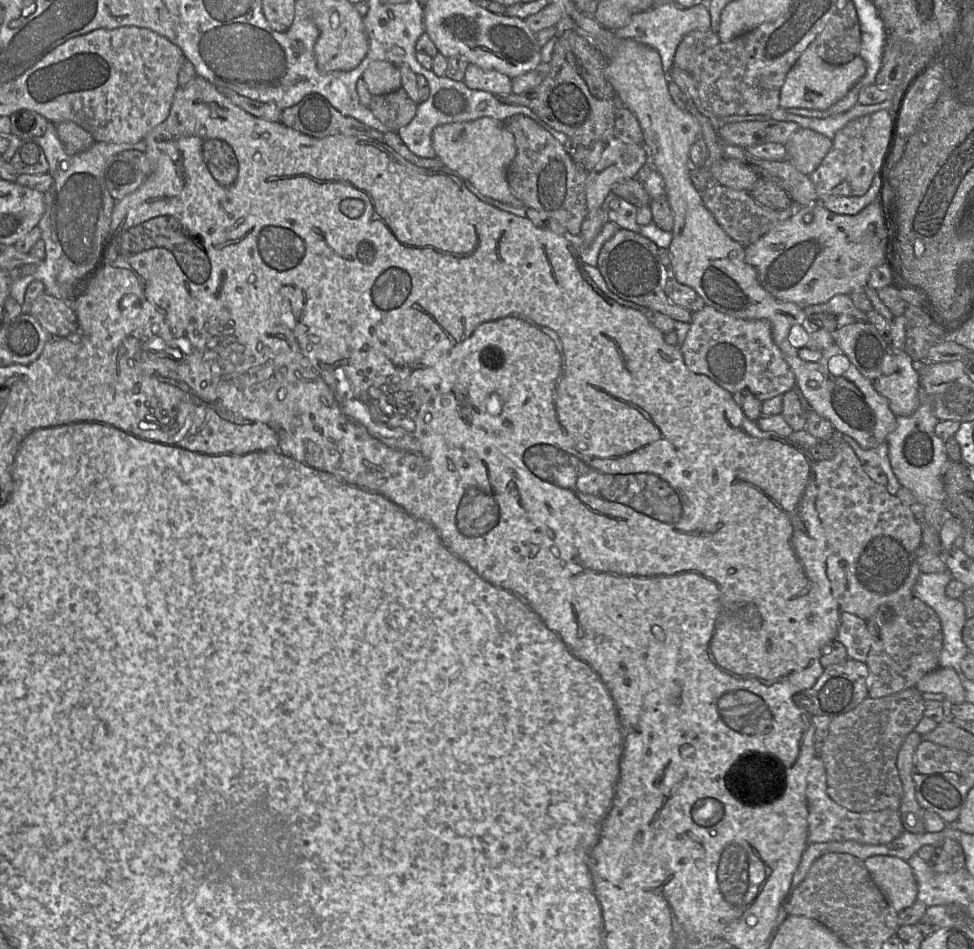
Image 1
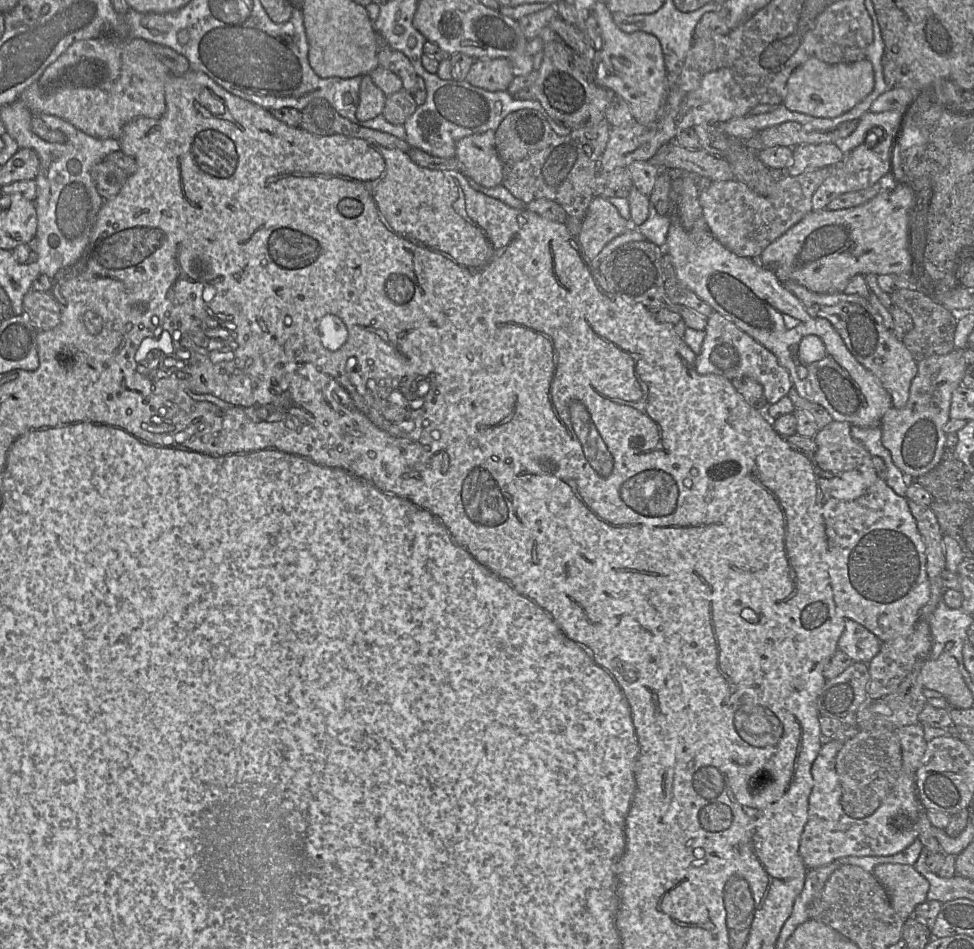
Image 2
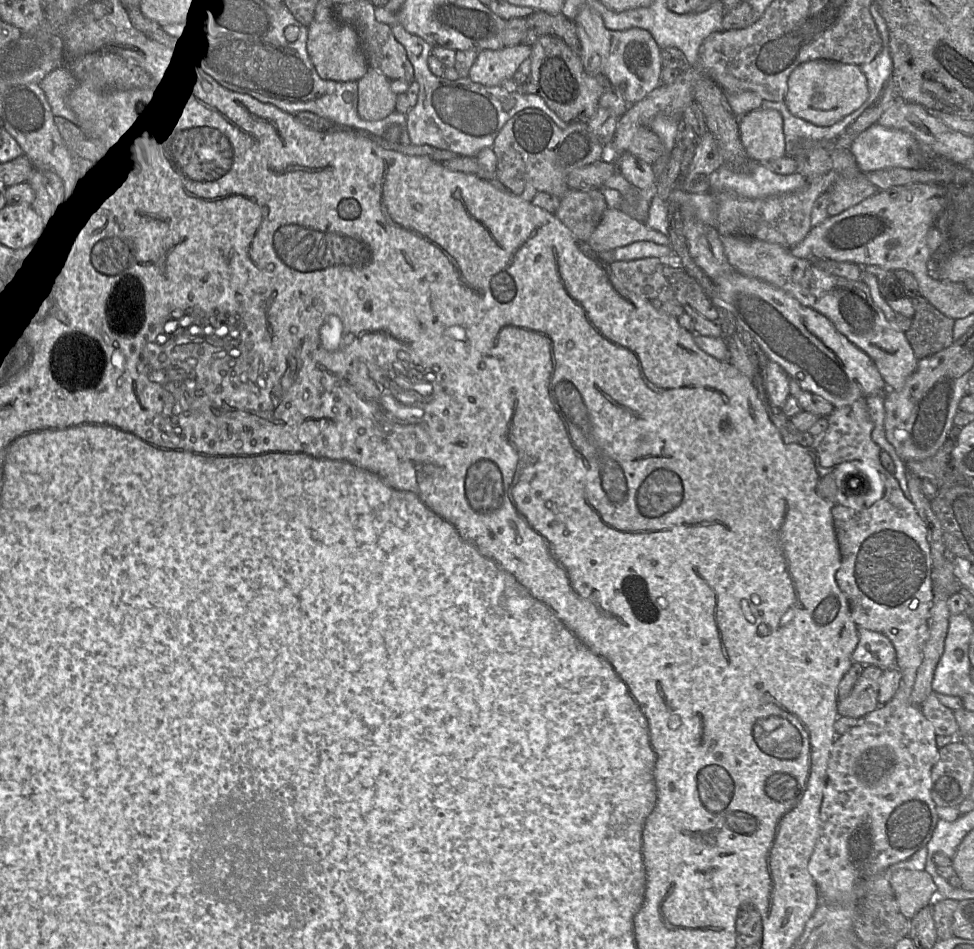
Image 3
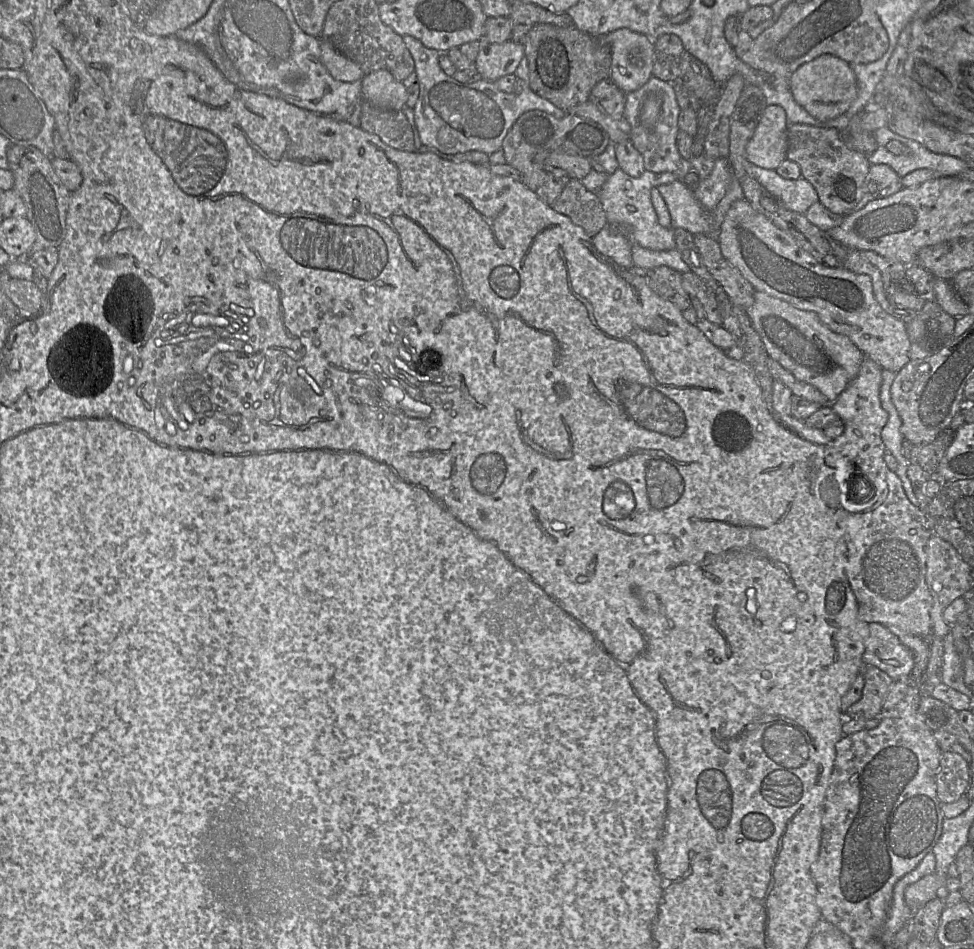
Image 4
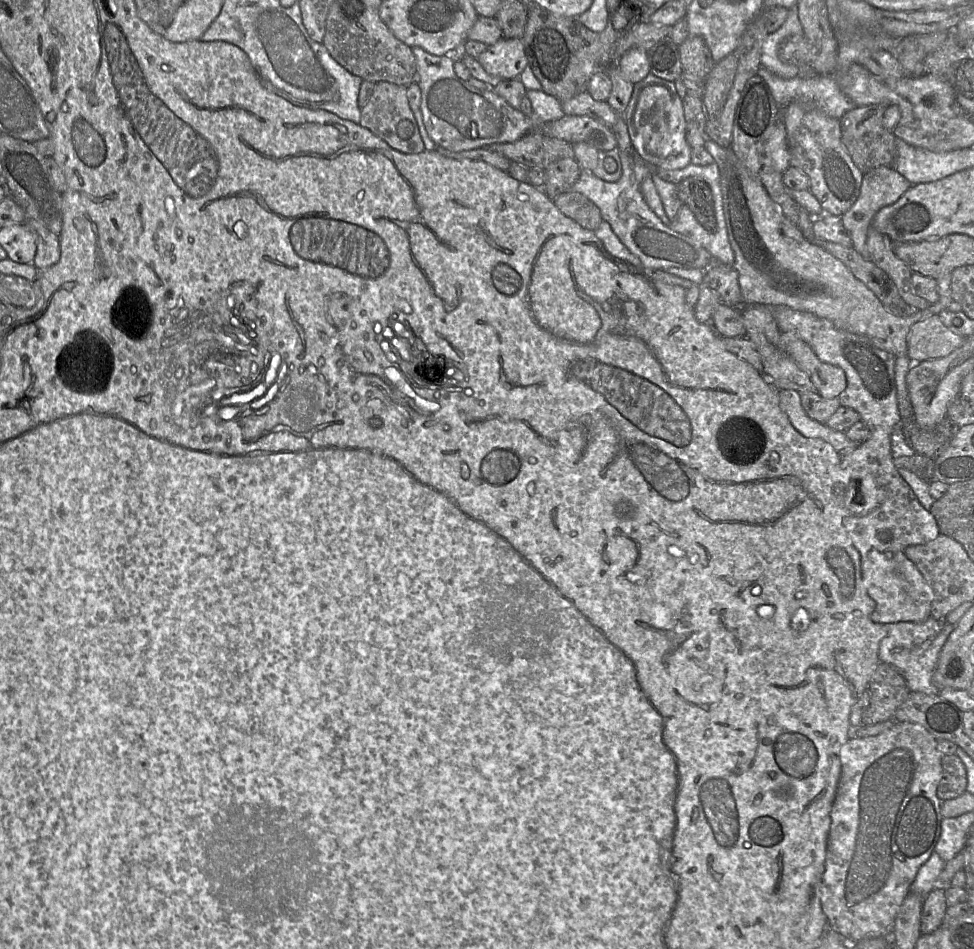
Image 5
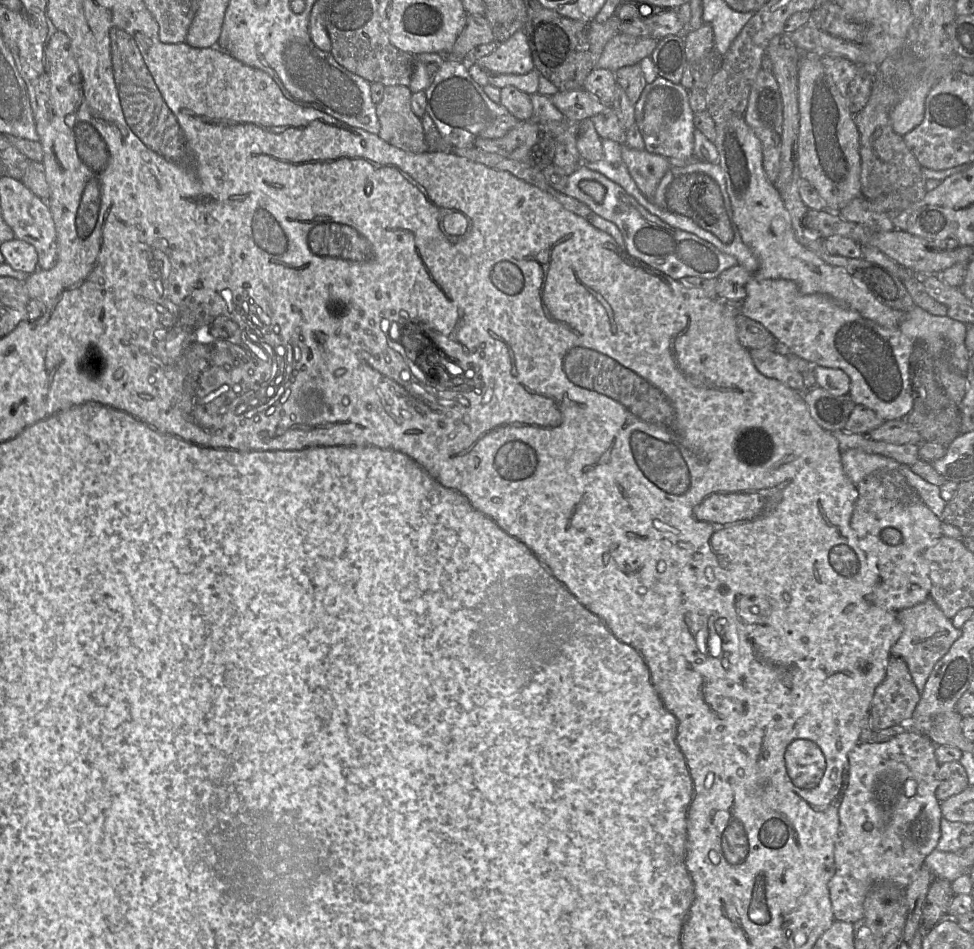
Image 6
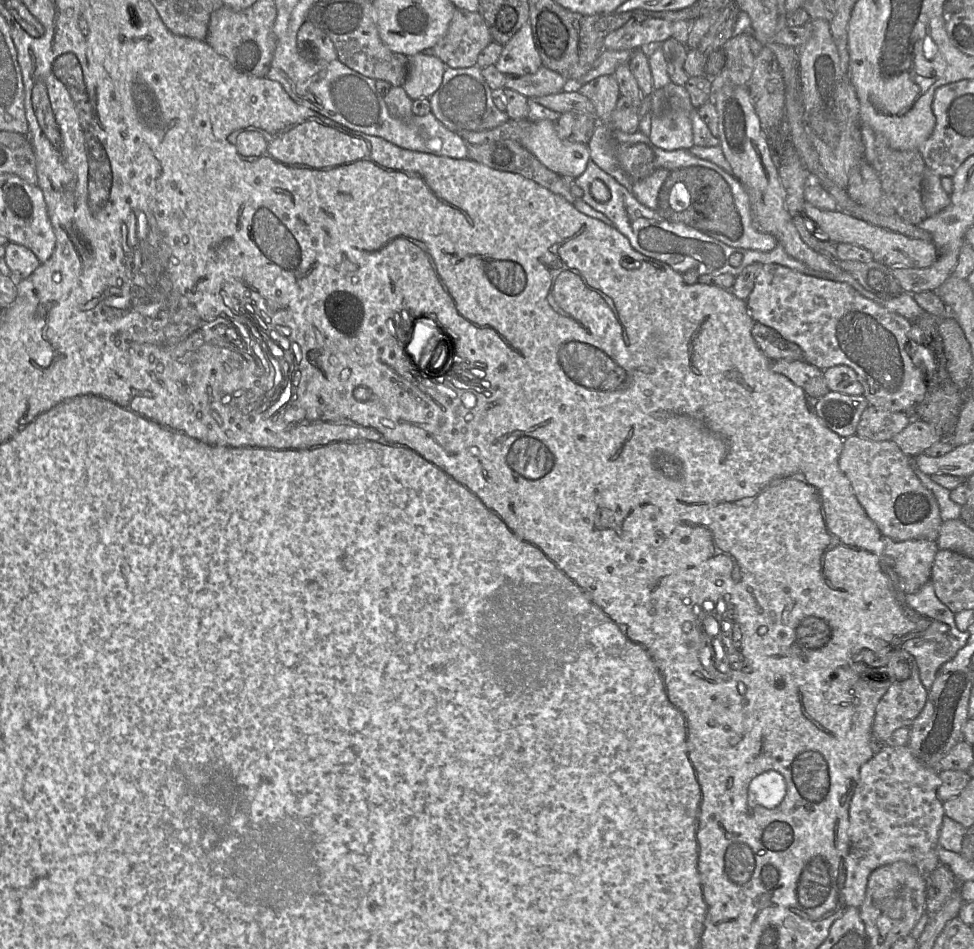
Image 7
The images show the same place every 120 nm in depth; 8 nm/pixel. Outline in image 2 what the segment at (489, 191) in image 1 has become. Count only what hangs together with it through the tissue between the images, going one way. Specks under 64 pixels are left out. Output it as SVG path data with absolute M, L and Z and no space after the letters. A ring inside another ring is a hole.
M495 131L466 136L456 143L455 157L468 180L492 188L502 184L502 162L495 147Z

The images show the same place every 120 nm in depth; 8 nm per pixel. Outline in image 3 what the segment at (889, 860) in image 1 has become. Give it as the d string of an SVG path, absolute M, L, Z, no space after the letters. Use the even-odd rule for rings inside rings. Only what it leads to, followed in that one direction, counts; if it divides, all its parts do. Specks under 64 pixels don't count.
M900 869L890 879L894 897L900 912L908 919L937 897L937 886L925 870Z

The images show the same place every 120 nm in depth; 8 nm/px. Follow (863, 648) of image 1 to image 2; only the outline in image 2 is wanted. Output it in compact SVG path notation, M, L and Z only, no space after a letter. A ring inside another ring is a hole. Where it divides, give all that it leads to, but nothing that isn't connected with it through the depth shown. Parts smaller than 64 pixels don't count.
M845 619L845 629L838 641L838 649L854 662L869 663L878 654L882 641L858 622Z

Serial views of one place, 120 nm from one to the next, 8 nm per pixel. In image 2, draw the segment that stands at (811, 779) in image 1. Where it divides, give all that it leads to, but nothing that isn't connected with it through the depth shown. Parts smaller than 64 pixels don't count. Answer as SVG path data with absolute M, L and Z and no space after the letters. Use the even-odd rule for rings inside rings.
M918 722L904 726L898 730L898 737L902 749L902 768L897 782L891 792L883 800L878 809L869 817L856 819L846 814L841 805L842 788L836 772L836 757L844 741L855 735L857 728L854 724L847 724L835 738L825 740L812 768L813 787L808 800L808 820L801 834L799 853L807 868L815 869L833 863L843 857L849 856L891 856L905 850L919 835L918 821L924 809L917 794L916 772L921 765L922 757L927 748L924 737L923 724Z

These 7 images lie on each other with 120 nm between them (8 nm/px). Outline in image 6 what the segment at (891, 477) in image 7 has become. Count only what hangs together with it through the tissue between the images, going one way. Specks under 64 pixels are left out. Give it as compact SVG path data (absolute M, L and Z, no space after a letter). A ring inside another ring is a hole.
M860 449L843 451L841 461L846 476L856 485L873 473L898 471L900 466L892 458L866 453Z

